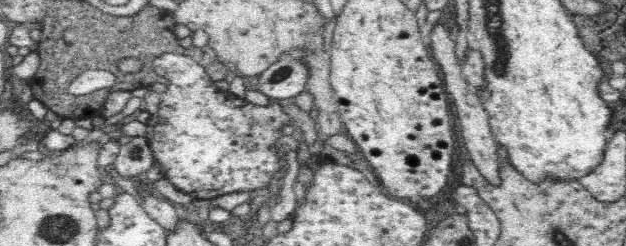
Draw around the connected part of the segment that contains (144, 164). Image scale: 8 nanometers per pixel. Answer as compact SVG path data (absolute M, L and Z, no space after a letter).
M133 137L133 141L129 141L127 145L121 145L117 158L111 164L118 175L131 180L135 187L141 187L142 184L136 177L151 167L153 159L148 139Z

